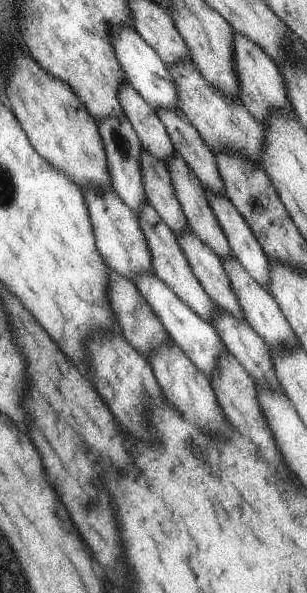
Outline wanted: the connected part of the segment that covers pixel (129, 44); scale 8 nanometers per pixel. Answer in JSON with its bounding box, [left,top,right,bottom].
[111,25,177,110]

